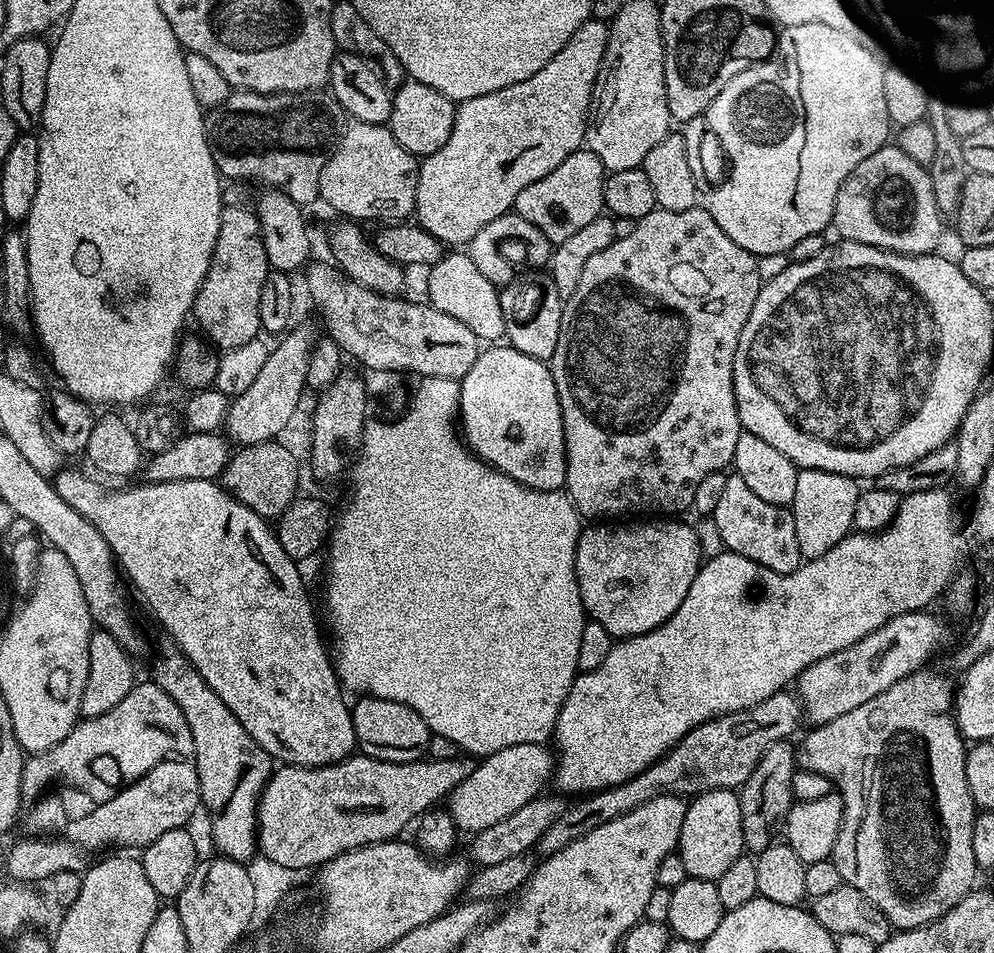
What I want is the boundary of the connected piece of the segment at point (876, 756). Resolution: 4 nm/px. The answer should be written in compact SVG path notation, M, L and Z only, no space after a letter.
M921 670L894 682L890 690L882 690L870 702L862 702L855 710L850 710L850 714L838 714L825 724L815 725L804 737L799 737L800 745L797 743L794 748L797 765L805 772L820 772L834 786L844 800L844 823L856 832L861 832L861 836L856 836L852 840L852 864L846 862L838 863L838 874L841 881L866 894L882 914L891 922L893 929L903 930L905 928L921 928L930 922L934 922L945 912L951 910L962 898L973 891L978 875L978 869L974 862L974 849L970 843L970 837L974 835L974 822L978 815L978 809L974 798L970 798L970 786L966 786L966 741L960 734L956 726L954 715L954 684L948 680L943 680L936 672Z

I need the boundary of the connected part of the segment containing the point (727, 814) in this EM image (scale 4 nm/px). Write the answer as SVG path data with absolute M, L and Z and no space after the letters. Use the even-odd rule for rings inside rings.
M733 789L710 790L688 804L678 851L689 876L716 881L745 851L740 797Z

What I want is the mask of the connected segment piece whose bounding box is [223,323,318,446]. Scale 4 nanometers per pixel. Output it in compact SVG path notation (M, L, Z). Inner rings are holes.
M298 324L289 327L281 339L285 340L276 349L273 347L269 351L266 362L260 364L258 378L254 378L250 386L239 389L231 397L223 427L228 428L226 436L233 445L243 446L277 439L281 435L279 432L291 422L292 415L300 404L300 395L306 392L308 359L312 346L318 339L317 333L312 333L310 325Z

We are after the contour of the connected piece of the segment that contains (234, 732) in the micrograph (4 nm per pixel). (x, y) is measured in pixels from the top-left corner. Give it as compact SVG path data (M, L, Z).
M161 638L157 642L150 680L178 702L178 710L182 710L182 718L186 718L186 726L190 726L200 783L200 803L203 811L208 811L215 851L229 860L248 862L252 852L254 856L258 848L256 809L268 777L274 771L272 757L258 746L258 742L254 742L254 738L250 738L250 734L246 734L230 706L226 706L226 702L206 686L202 674L198 674L190 658L186 658L172 640Z

